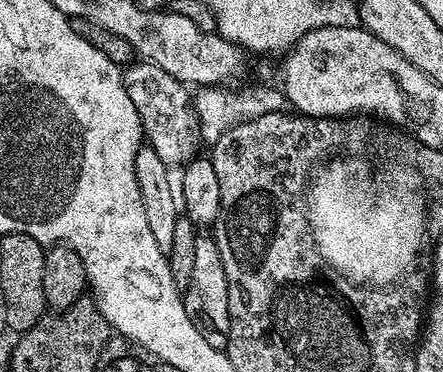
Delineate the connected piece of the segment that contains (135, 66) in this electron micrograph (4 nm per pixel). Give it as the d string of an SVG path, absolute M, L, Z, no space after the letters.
M145 60L127 65L123 69L122 83L141 118L143 135L148 145L167 167L180 168L199 155L198 148L202 146L200 123L185 83Z

